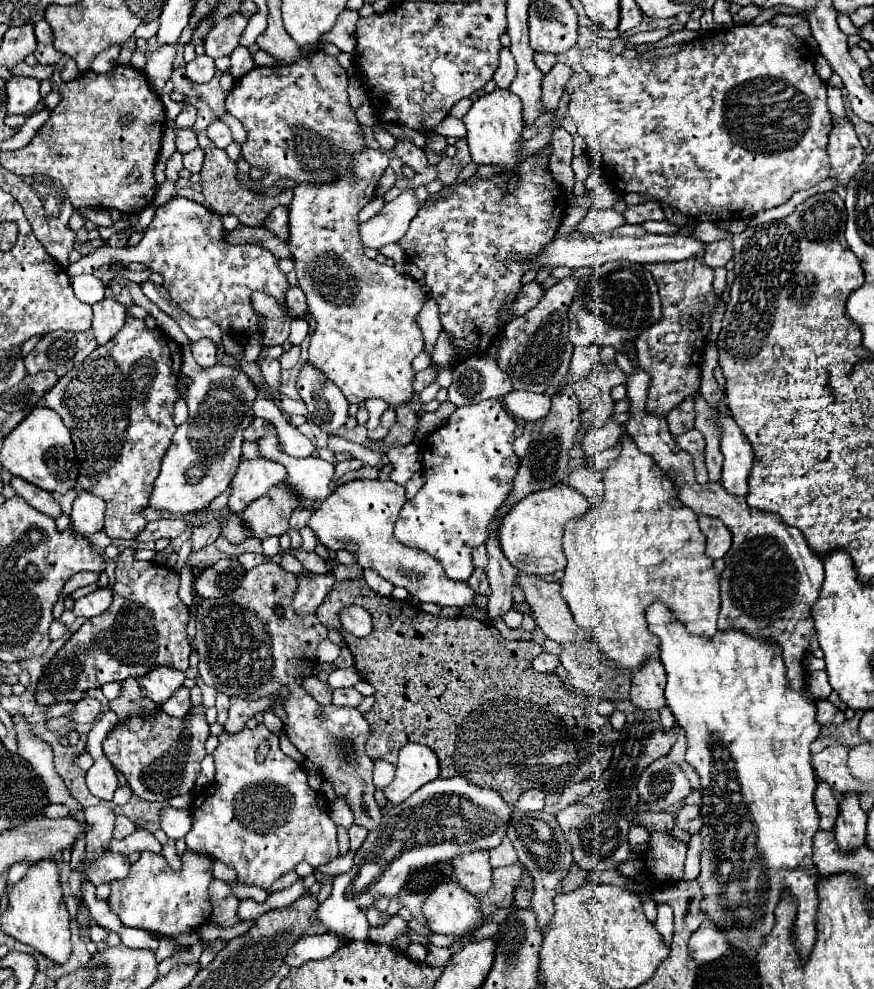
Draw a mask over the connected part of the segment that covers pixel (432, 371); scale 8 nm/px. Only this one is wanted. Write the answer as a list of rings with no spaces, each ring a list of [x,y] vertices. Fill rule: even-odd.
[[[429,366],[427,370],[421,370],[421,372],[417,372],[417,378],[415,378],[415,394],[419,394],[425,386],[429,386],[429,384],[433,384],[435,380],[437,380],[437,370],[441,370],[443,366]]]

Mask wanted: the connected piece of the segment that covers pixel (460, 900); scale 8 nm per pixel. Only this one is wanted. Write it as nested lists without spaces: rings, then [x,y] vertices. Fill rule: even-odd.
[[[453,880],[437,884],[423,902],[421,912],[427,918],[429,930],[435,934],[463,936],[483,920],[479,900]]]

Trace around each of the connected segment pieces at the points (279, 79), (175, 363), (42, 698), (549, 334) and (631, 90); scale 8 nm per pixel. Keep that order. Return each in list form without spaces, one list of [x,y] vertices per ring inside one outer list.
[[[315,50],[315,52],[307,54],[307,56],[303,56],[299,62],[295,62],[295,64],[291,64],[291,66],[283,66],[283,68],[281,68],[281,66],[271,66],[271,68],[255,68],[255,70],[251,70],[251,72],[245,74],[241,80],[237,80],[235,86],[233,86],[233,90],[229,92],[229,96],[227,96],[227,112],[233,114],[233,116],[245,126],[245,130],[247,130],[247,142],[245,142],[243,148],[241,148],[241,156],[243,156],[251,166],[259,166],[259,168],[265,168],[265,170],[267,170],[267,176],[259,182],[261,188],[269,188],[269,186],[273,186],[279,178],[285,178],[285,176],[293,178],[295,184],[325,184],[325,182],[333,182],[333,180],[337,180],[339,176],[343,176],[343,174],[349,172],[349,168],[351,168],[351,154],[365,148],[363,134],[361,134],[361,126],[359,126],[355,114],[351,112],[349,98],[347,98],[347,72],[345,72],[345,68],[339,66],[337,56],[329,56],[329,54],[321,52],[321,50]]]
[[[127,314],[125,326],[119,334],[115,334],[107,344],[95,348],[79,368],[67,372],[43,398],[45,406],[55,410],[71,430],[79,458],[77,488],[91,490],[105,500],[103,530],[111,538],[131,538],[147,526],[141,512],[149,506],[147,500],[159,474],[161,458],[177,430],[173,424],[173,404],[179,398],[177,380],[181,364],[181,346],[175,340],[171,340],[161,328],[151,330],[143,320]]]
[[[127,548],[117,556],[115,568],[115,584],[113,584],[113,602],[111,606],[95,616],[89,618],[51,658],[45,666],[43,676],[35,686],[35,702],[39,706],[51,706],[57,702],[77,702],[85,696],[91,688],[101,688],[105,682],[121,682],[129,676],[143,676],[155,666],[175,666],[179,670],[189,668],[189,654],[191,646],[187,640],[187,622],[189,610],[177,596],[179,588],[179,574],[173,568],[167,568],[157,562],[141,562],[135,558],[135,548]]]
[[[565,278],[559,284],[551,286],[541,302],[525,312],[523,316],[513,318],[501,332],[497,344],[497,362],[499,368],[511,376],[514,390],[527,392],[545,392],[545,388],[559,384],[567,372],[573,354],[573,344],[567,338],[569,320],[567,310],[573,300],[577,278]]]
[[[765,22],[761,26],[739,24],[733,28],[713,30],[685,44],[683,50],[671,56],[657,56],[649,60],[643,60],[643,58],[627,60],[621,54],[599,50],[583,58],[583,68],[589,74],[589,84],[581,84],[573,92],[573,98],[569,104],[569,116],[575,120],[577,132],[585,141],[590,161],[597,166],[607,168],[609,182],[619,192],[639,192],[639,194],[651,196],[651,200],[657,200],[659,204],[669,204],[671,208],[681,210],[693,220],[717,222],[717,220],[749,218],[761,210],[781,206],[795,192],[811,188],[831,174],[831,164],[827,156],[827,136],[831,132],[831,114],[827,108],[827,86],[815,74],[813,50],[785,26],[775,26],[773,22]]]

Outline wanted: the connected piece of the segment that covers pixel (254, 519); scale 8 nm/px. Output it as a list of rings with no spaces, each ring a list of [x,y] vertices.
[[[281,482],[271,488],[267,496],[251,502],[243,510],[243,520],[259,540],[265,540],[269,536],[285,534],[289,530],[289,518],[297,508],[299,500],[295,500],[295,496],[291,496]]]

